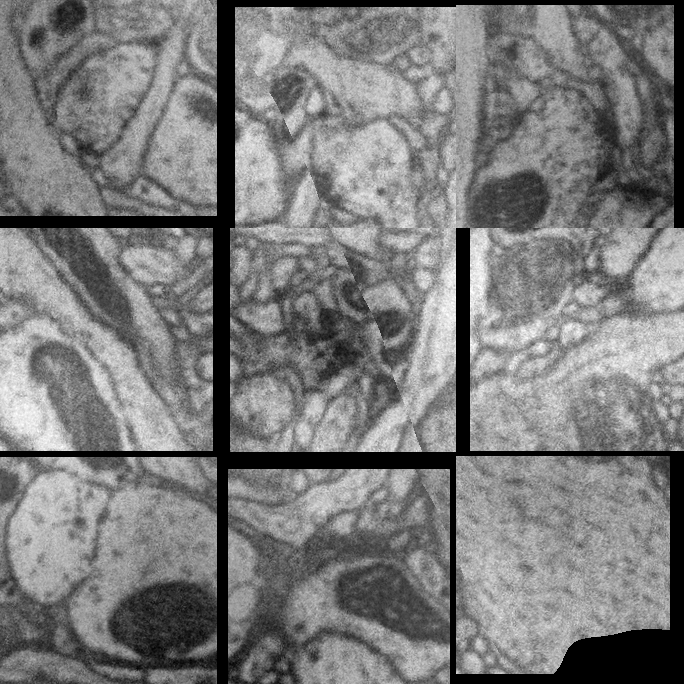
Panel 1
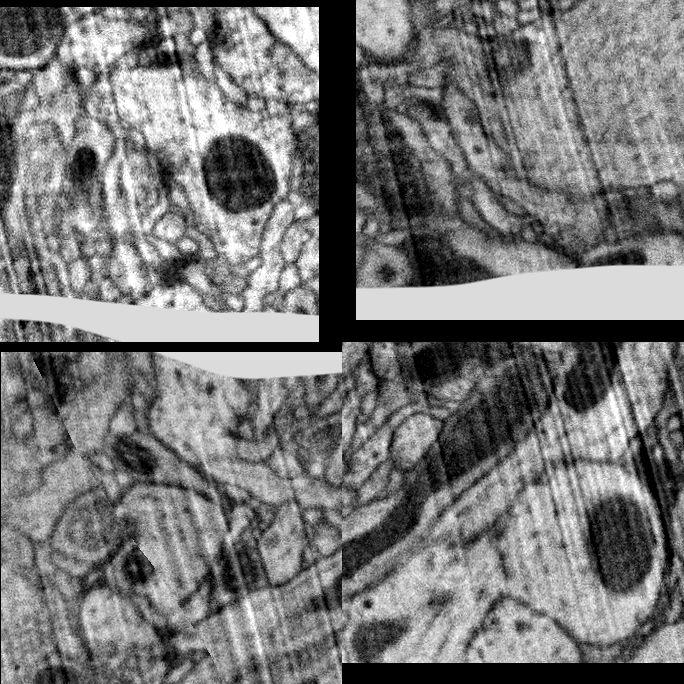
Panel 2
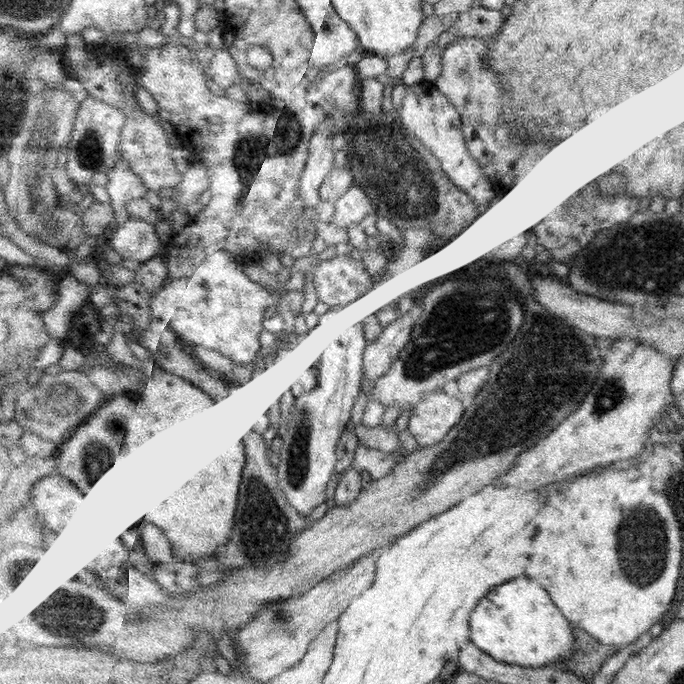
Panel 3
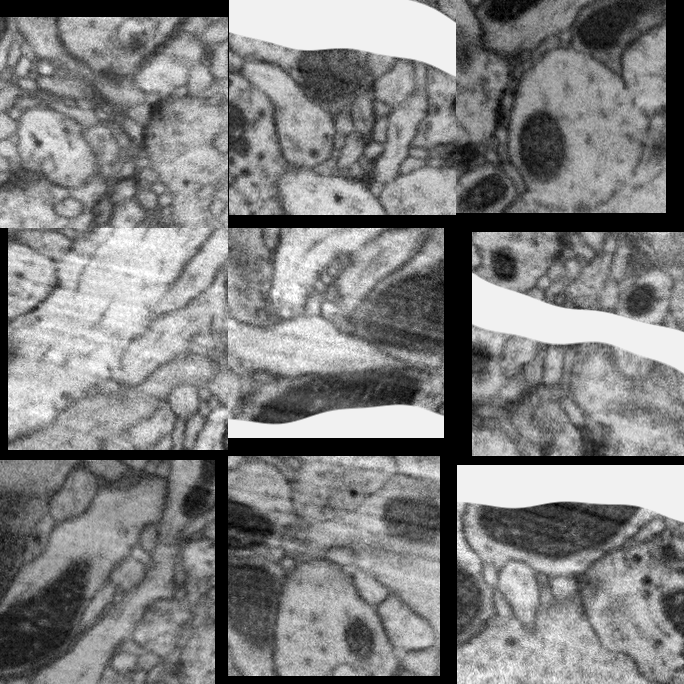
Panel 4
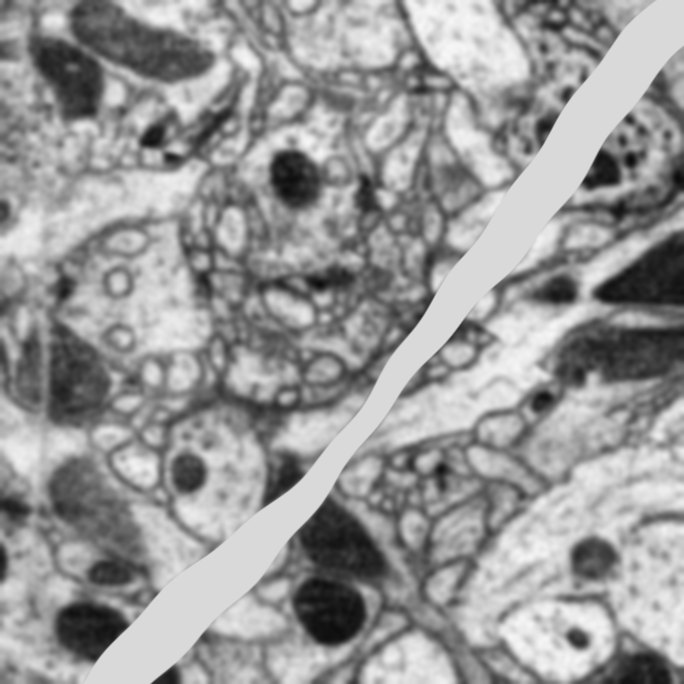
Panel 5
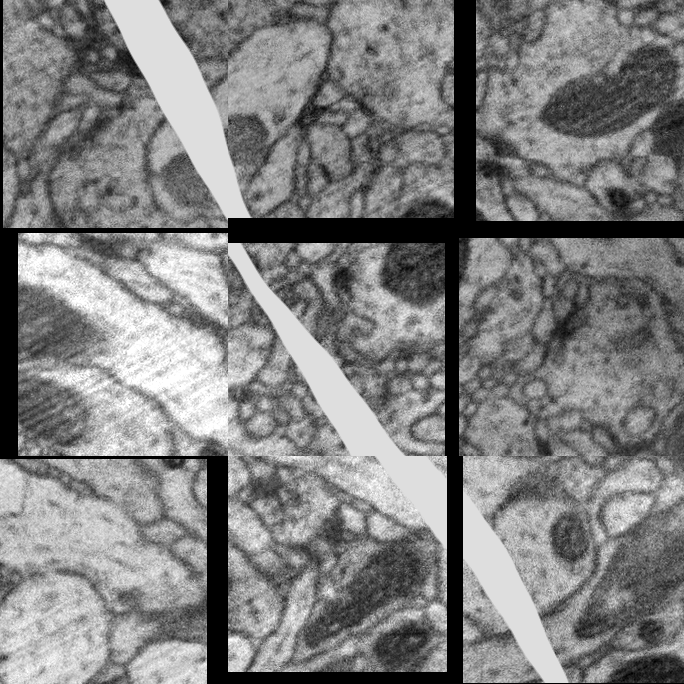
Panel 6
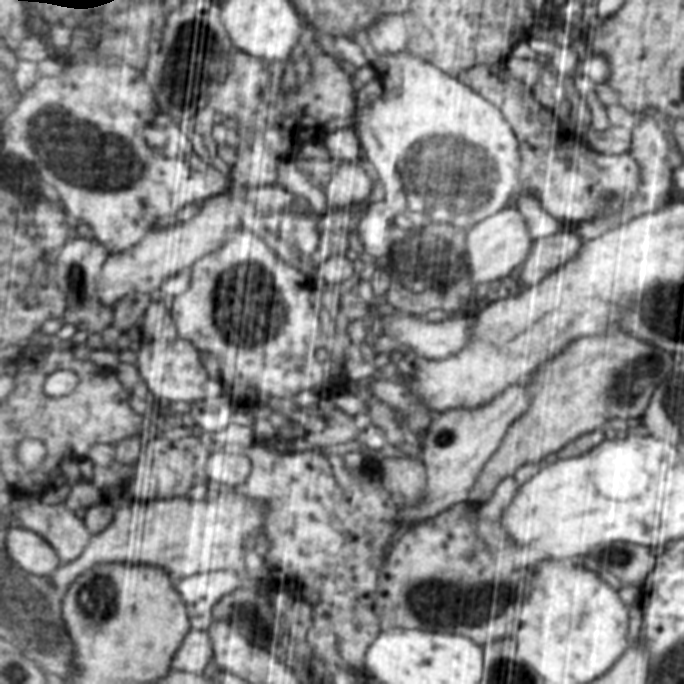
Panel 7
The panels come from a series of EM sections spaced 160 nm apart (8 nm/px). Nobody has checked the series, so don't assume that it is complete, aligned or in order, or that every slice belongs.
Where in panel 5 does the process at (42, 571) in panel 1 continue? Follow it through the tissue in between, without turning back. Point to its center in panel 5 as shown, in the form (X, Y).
(559, 644)

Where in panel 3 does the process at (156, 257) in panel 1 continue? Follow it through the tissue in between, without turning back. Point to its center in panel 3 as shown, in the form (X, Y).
(310, 454)

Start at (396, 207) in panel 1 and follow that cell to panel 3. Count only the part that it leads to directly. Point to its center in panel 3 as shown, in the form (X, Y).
(211, 302)

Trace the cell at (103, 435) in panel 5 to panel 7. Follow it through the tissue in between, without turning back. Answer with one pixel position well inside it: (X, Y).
(69, 535)

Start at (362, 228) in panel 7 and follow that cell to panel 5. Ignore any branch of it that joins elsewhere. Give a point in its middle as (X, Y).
(476, 147)

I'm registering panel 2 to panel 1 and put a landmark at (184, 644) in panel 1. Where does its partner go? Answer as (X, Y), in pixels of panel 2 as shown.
(644, 523)

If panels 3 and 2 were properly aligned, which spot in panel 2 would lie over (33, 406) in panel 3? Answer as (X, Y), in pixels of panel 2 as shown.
(82, 529)

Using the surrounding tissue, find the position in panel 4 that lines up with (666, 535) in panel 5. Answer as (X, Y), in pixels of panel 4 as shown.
(579, 179)

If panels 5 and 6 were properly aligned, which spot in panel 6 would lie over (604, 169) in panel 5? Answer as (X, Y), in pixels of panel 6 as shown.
(139, 213)

